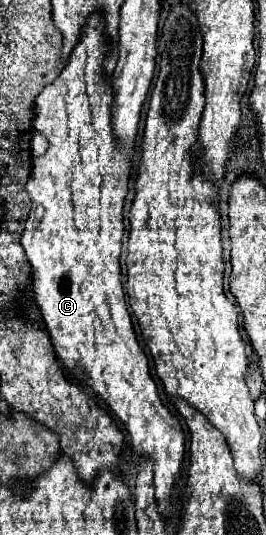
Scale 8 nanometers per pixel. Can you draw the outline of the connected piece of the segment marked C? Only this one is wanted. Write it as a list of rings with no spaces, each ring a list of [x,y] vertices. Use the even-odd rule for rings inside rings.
[[[88,18],[88,26],[84,26],[84,38],[80,38],[80,46],[72,50],[68,66],[64,66],[60,76],[52,84],[44,86],[34,100],[32,126],[36,132],[48,138],[48,150],[44,156],[34,158],[32,174],[26,182],[32,208],[22,234],[22,248],[32,266],[36,304],[52,336],[56,356],[74,380],[90,386],[124,422],[136,456],[146,456],[154,464],[156,500],[160,512],[166,516],[170,512],[170,492],[180,474],[184,458],[184,432],[178,418],[170,414],[158,396],[156,384],[148,370],[148,358],[136,340],[124,302],[118,258],[122,250],[122,206],[128,192],[130,162],[124,158],[116,136],[112,134],[112,78],[100,72],[104,50],[108,50],[108,42],[104,42],[104,26],[100,26],[100,18]]]

